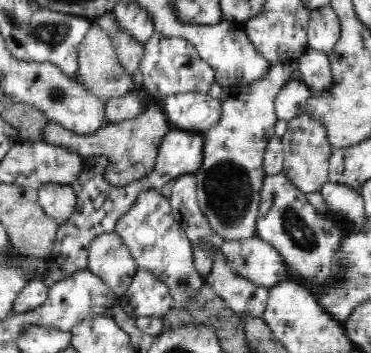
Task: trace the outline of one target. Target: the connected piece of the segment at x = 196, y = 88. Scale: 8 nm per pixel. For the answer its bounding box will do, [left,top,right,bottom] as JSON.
[141,32,216,100]

